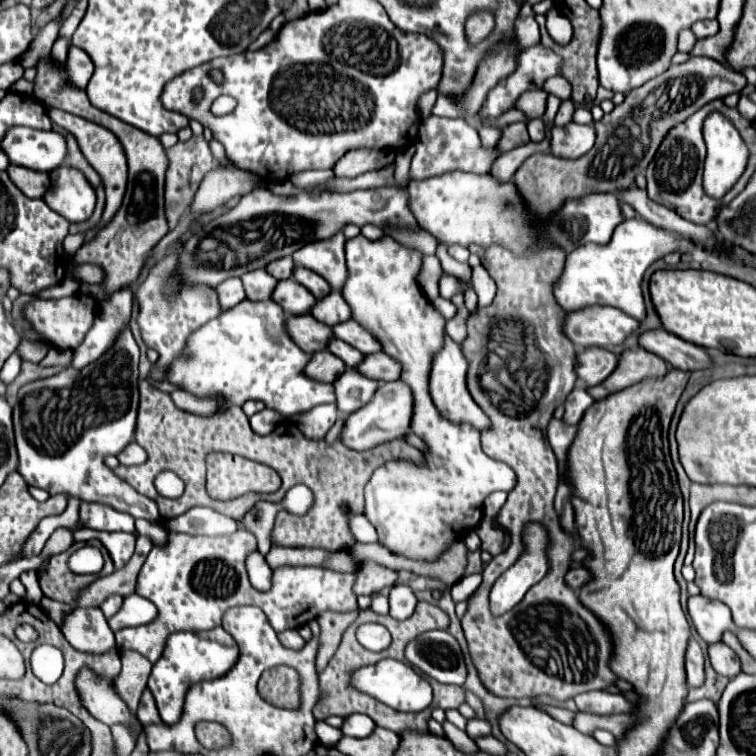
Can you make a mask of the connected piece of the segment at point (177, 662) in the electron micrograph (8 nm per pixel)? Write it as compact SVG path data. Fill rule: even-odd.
M215 627L211 631L199 631L199 633L173 633L165 645L165 651L161 659L152 667L147 686L151 689L159 715L165 723L173 725L181 719L183 711L183 699L191 685L197 681L211 681L223 677L239 659L239 647L235 639L223 629Z

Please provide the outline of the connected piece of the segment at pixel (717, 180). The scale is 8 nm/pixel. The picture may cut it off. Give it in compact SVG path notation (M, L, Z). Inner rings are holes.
M713 113L711 117L705 119L703 135L705 135L705 143L707 143L703 191L711 199L719 199L719 197L723 197L723 189L731 189L731 185L735 185L735 181L743 173L743 169L747 165L747 147L745 147L743 139L739 137L739 133L735 131L735 127L727 119L723 119L723 115L719 115L719 113Z

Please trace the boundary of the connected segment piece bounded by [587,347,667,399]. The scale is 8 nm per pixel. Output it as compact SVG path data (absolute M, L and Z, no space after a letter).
M625 349L619 355L617 369L611 373L611 379L607 383L599 383L597 387L589 387L589 395L593 399L603 399L615 391L621 391L625 387L631 387L639 383L645 377L663 377L667 373L667 365L661 357L651 355L645 349Z

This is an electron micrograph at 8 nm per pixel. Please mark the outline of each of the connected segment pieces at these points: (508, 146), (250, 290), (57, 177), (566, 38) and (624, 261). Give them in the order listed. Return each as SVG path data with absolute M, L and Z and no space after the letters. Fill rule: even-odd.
M513 123L501 131L501 137L499 137L495 147L503 147L503 151L511 151L511 149L525 145L525 143L529 143L527 125L525 123Z
M265 269L249 271L247 275L241 275L241 281L243 281L243 287L245 287L247 299L251 299L251 301L271 299L271 291L273 291L273 287L277 283L277 279L267 275Z
M57 167L49 171L51 187L43 201L67 221L85 221L95 209L95 191L85 175L75 167Z
M555 9L547 11L547 31L549 35L559 43L559 45L567 45L573 37L573 27L569 23L567 17L563 17L561 13L557 13Z
M627 219L615 229L607 245L587 243L571 251L571 255L567 255L563 273L555 281L553 297L557 305L563 307L565 311L575 311L593 303L611 305L631 315L633 319L641 321L645 317L645 305L641 295L641 279L645 269L653 261L661 259L663 255L671 251L685 253L687 247L689 247L689 241L677 237L675 233L657 229L651 223L639 223L637 219Z

